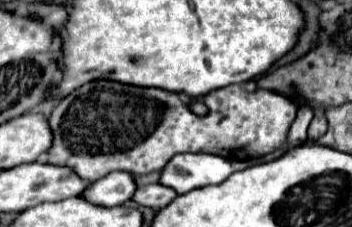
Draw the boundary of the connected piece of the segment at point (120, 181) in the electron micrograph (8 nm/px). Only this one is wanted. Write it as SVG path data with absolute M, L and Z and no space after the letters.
M113 171L105 175L101 181L95 181L85 189L81 197L89 197L95 205L105 205L105 207L115 207L127 203L137 189L135 175L127 171Z

